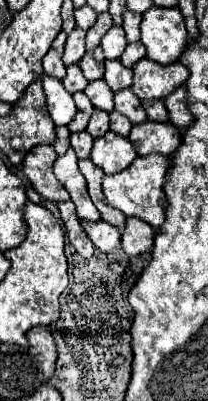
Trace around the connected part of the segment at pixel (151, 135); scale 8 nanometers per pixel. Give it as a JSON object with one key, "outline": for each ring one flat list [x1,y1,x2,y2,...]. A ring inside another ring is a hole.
{"outline":[[144,121,144,123,132,127,128,139,132,141,138,155,160,153,160,155,170,157,178,149,182,135,180,135,178,127,174,127,172,123]]}

